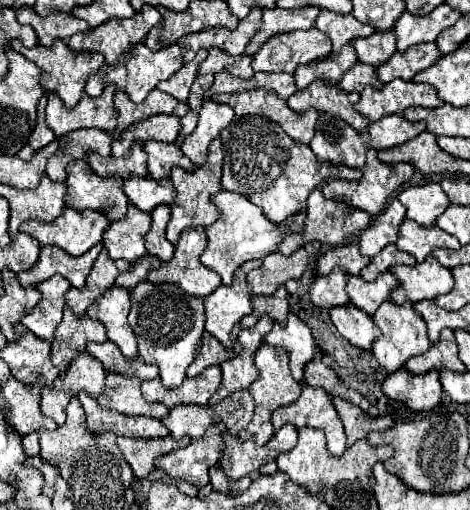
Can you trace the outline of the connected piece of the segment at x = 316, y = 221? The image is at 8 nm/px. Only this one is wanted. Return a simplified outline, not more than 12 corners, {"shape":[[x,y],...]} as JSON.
{"shape":[[322,190],[308,196],[300,234],[280,242],[284,256],[304,244],[336,246],[368,228],[370,214]]}

